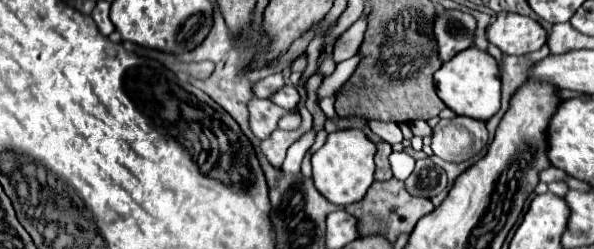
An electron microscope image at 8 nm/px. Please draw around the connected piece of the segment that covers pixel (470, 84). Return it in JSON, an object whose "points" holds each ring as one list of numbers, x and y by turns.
{"points":[[471,46,467,50,461,50,451,58,451,62,445,62,435,72,437,82,437,94,439,98,461,116,469,116,475,120,489,120,499,110,501,100,501,78,499,78,499,66,493,56,487,52]]}

